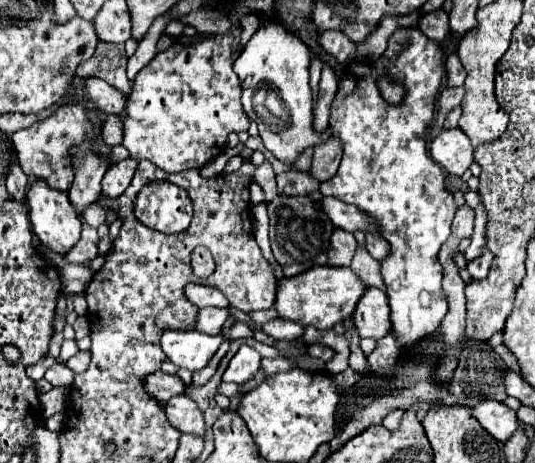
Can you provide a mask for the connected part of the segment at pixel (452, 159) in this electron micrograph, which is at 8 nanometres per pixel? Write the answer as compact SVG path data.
M458 128L442 130L438 138L434 138L430 144L430 156L448 174L454 176L462 176L474 162L472 144L468 136L464 136L464 132L460 132Z

